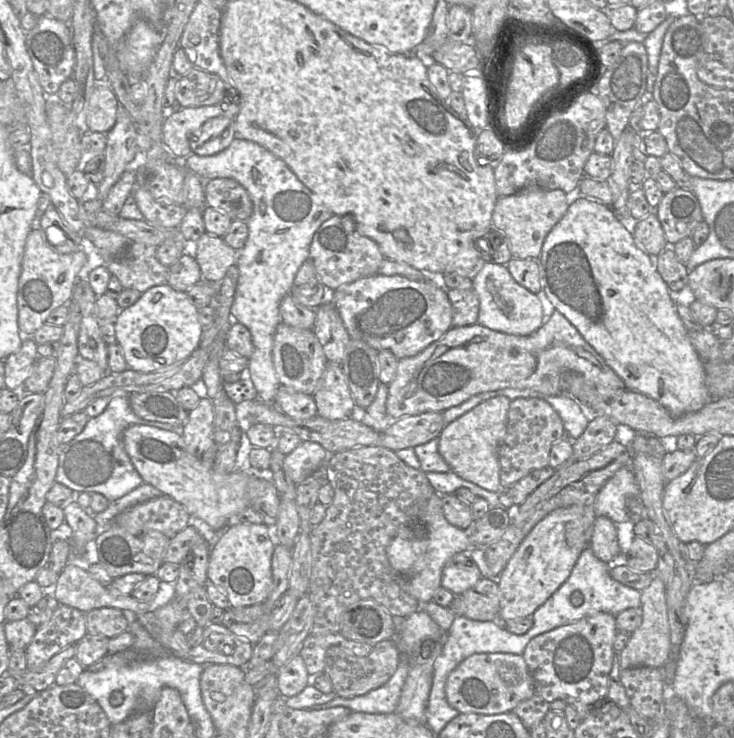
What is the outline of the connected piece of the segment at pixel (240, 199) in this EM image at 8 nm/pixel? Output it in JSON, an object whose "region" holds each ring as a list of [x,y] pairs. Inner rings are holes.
{"region":[[[214,178],[204,184],[206,205],[226,214],[231,221],[247,221],[253,202],[247,190],[231,178]]]}

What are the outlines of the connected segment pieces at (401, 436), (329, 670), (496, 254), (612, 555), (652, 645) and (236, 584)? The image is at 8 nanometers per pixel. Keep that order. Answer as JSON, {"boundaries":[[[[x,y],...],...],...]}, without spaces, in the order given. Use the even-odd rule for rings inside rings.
{"boundaries":[[[[425,412],[400,418],[382,433],[380,446],[395,452],[439,437],[446,425],[442,413]]],[[[390,638],[376,643],[367,656],[356,656],[341,646],[330,646],[326,651],[324,672],[329,677],[333,691],[339,697],[361,696],[384,685],[396,671],[400,652],[396,642]]],[[[493,223],[486,233],[474,241],[474,248],[486,262],[506,265],[513,258],[507,236]]],[[[598,516],[593,524],[589,546],[598,559],[613,564],[620,560],[620,536],[619,527],[612,520]]],[[[653,576],[650,584],[641,591],[640,609],[642,622],[630,634],[629,641],[624,649],[619,652],[621,669],[639,666],[662,668],[669,658],[670,652],[670,627],[666,608],[666,585],[658,577]]],[[[232,521],[210,549],[208,582],[220,587],[234,608],[262,604],[273,587],[271,561],[275,546],[273,529],[266,524]]]]}

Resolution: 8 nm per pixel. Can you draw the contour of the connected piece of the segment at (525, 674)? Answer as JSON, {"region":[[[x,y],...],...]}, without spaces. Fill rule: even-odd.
{"region":[[[477,653],[464,659],[448,676],[447,702],[459,713],[495,715],[512,712],[523,700],[535,694],[533,678],[522,655]]]}

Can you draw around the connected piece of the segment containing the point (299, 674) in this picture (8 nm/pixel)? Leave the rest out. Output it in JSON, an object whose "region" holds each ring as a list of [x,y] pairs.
{"region":[[[300,654],[294,656],[277,671],[279,695],[292,697],[299,694],[310,683],[311,678]]]}

